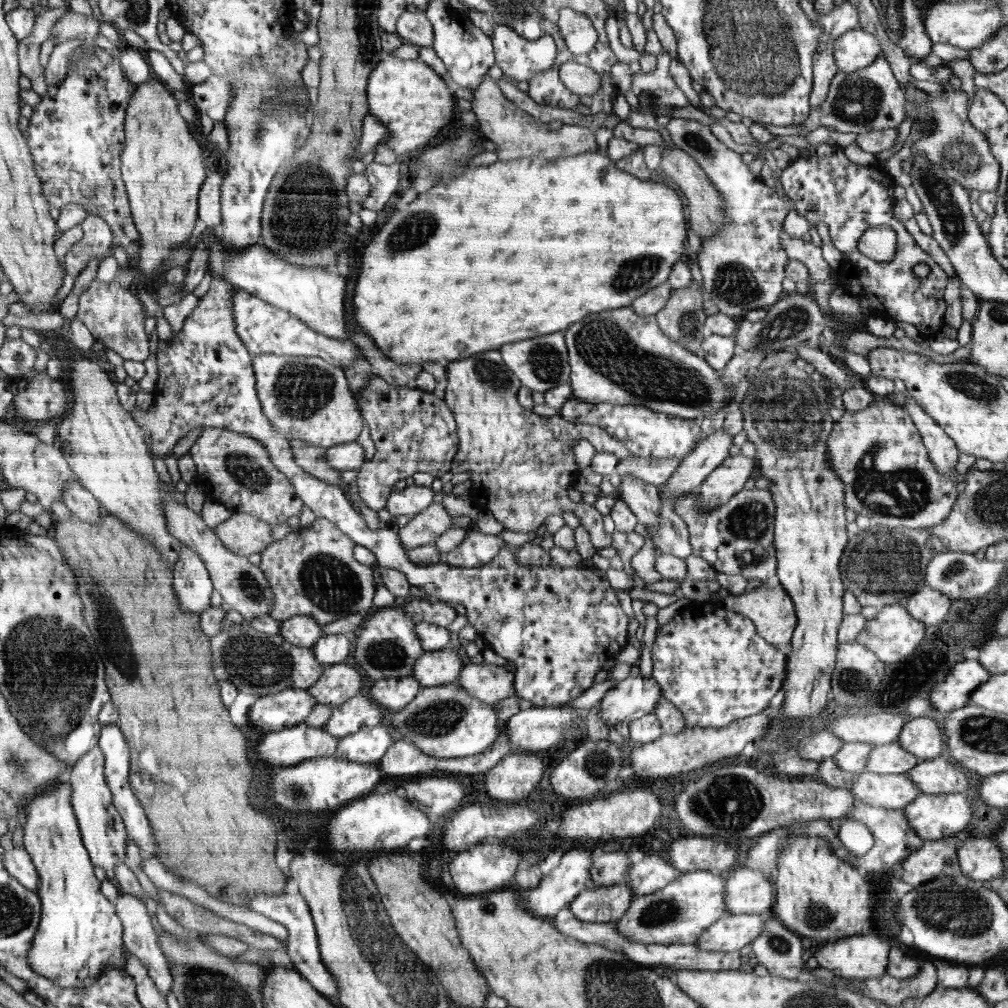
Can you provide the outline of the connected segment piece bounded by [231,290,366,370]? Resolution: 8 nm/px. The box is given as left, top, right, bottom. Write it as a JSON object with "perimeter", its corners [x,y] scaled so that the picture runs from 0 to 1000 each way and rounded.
{"perimeter":[[[234,288],[231,290],[232,314],[235,319],[235,329],[239,337],[243,339],[250,353],[262,351],[274,351],[276,353],[310,353],[317,354],[326,358],[333,364],[351,360],[351,356],[361,354],[359,345],[351,341],[349,337],[332,336],[321,333],[313,326],[308,325],[303,318],[298,317],[294,313],[279,307],[275,303],[269,303],[267,299],[251,294],[250,291]]]}

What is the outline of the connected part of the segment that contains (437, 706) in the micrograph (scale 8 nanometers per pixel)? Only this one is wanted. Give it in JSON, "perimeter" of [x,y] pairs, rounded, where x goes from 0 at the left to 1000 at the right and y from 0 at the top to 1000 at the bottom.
{"perimeter":[[[444,679],[438,682],[423,683],[419,681],[414,692],[405,700],[397,703],[389,710],[391,726],[397,728],[401,734],[407,734],[413,738],[421,747],[435,752],[458,752],[461,750],[473,749],[484,744],[495,732],[495,711],[493,703],[488,698],[474,694],[466,690],[456,679]]]}

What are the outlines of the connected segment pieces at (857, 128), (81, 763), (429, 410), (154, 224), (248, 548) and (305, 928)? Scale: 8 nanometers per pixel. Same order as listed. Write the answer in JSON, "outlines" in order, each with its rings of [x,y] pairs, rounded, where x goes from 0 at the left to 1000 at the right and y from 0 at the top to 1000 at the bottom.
{"outlines":[[[[872,56],[856,69],[845,72],[831,70],[824,80],[819,99],[813,101],[812,107],[804,106],[803,115],[796,120],[796,126],[781,127],[779,131],[792,133],[798,127],[806,131],[812,125],[818,125],[837,133],[857,135],[867,129],[889,128],[899,117],[900,97],[882,64]]],[[[98,740],[85,746],[70,763],[66,773],[72,779],[72,803],[80,822],[83,838],[88,842],[93,859],[105,865],[105,872],[113,874],[113,861],[125,853],[125,819],[112,798],[108,780],[103,772],[103,747]]],[[[374,370],[369,371],[363,387],[355,389],[355,400],[358,401],[359,413],[367,425],[368,435],[371,438],[373,448],[367,457],[359,460],[355,466],[353,477],[356,481],[356,490],[360,498],[371,507],[382,504],[389,483],[395,476],[403,476],[413,468],[425,468],[431,474],[438,474],[449,462],[449,456],[457,444],[457,437],[453,431],[452,414],[440,396],[407,383],[391,383],[381,377]]],[[[150,71],[148,77],[135,86],[125,114],[125,151],[120,152],[120,175],[125,175],[125,190],[131,203],[132,217],[140,231],[139,253],[132,259],[138,267],[153,276],[163,266],[165,253],[189,238],[198,209],[199,187],[204,179],[204,159],[196,139],[188,133],[188,125],[177,111],[175,97],[163,87],[163,81]]],[[[232,509],[223,518],[216,520],[211,528],[219,534],[227,548],[246,554],[259,550],[271,540],[270,522],[256,513]]],[[[284,885],[276,886],[276,888],[260,888],[256,891],[248,890],[244,886],[244,897],[252,904],[256,905],[273,915],[279,916],[286,924],[285,945],[288,949],[288,954],[292,957],[292,961],[307,973],[320,989],[327,993],[335,994],[336,979],[334,973],[327,967],[327,963],[319,955],[317,943],[315,940],[315,932],[313,922],[313,917],[308,907],[308,903],[304,893],[300,887],[286,887]]]]}

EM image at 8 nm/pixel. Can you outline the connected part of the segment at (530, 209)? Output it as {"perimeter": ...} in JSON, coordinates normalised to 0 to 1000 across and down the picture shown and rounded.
{"perimeter":[[[594,151],[589,152],[574,152],[573,155],[556,156],[556,157],[542,157],[542,156],[527,156],[517,159],[508,160],[492,160],[484,165],[464,166],[460,171],[454,173],[453,176],[446,177],[444,180],[438,180],[432,185],[427,186],[424,189],[417,191],[413,198],[400,205],[395,205],[395,209],[389,213],[379,224],[372,235],[369,235],[367,241],[361,246],[358,256],[357,273],[353,278],[353,286],[351,286],[351,329],[363,331],[371,337],[371,341],[379,347],[379,351],[389,359],[395,361],[421,361],[421,359],[437,359],[438,357],[453,358],[464,356],[468,352],[474,352],[482,348],[496,347],[501,341],[508,341],[508,339],[516,339],[516,337],[524,337],[524,335],[532,335],[532,333],[542,333],[554,327],[562,327],[562,323],[577,317],[579,313],[587,312],[587,310],[597,310],[597,308],[614,307],[617,305],[625,305],[629,297],[636,296],[641,290],[647,289],[649,286],[656,285],[657,282],[662,281],[665,272],[668,270],[669,264],[679,252],[679,236],[681,236],[681,214],[679,214],[679,202],[675,198],[675,194],[665,188],[664,185],[659,182],[650,181],[647,179],[635,179],[619,169],[615,169],[612,161],[607,160],[603,156],[599,156]]]}

